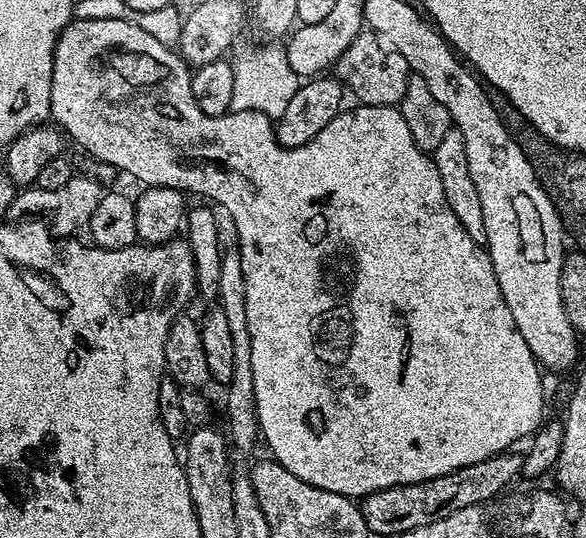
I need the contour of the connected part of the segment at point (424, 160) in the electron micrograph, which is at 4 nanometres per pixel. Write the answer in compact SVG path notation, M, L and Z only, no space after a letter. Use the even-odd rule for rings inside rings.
M73 17L68 27L56 37L54 48L54 72L50 80L50 118L53 123L69 139L72 138L92 157L96 162L110 164L121 175L129 174L137 178L141 187L161 186L162 188L174 188L191 192L191 190L204 190L204 194L217 207L224 206L226 213L232 217L232 226L236 229L236 242L242 260L242 272L246 276L246 324L250 328L250 364L254 372L254 400L256 401L256 424L259 437L268 445L267 453L275 462L282 464L286 472L294 472L298 480L306 480L306 484L314 484L314 488L322 488L326 492L338 492L338 496L346 496L353 500L362 500L368 494L378 492L382 488L394 488L398 484L414 484L422 480L434 480L434 476L446 476L458 468L466 468L470 464L478 464L487 458L493 458L495 454L505 453L515 444L519 438L527 439L535 435L545 421L544 415L544 382L540 379L542 367L530 352L530 344L522 340L522 332L518 332L518 324L514 324L514 316L510 316L510 308L506 308L506 300L502 300L502 292L498 288L498 276L494 276L494 264L490 260L487 249L481 243L475 242L458 224L458 216L454 216L450 204L446 204L446 192L442 192L442 180L438 177L438 168L433 164L431 157L425 151L414 144L410 136L410 128L402 116L402 112L394 106L362 106L357 105L356 110L345 109L326 128L314 136L306 144L298 148L284 148L276 139L276 128L273 119L268 118L262 112L256 111L231 111L222 116L206 116L202 108L198 108L198 100L194 100L194 88L192 87L192 70L187 62L180 57L179 53L171 45L163 43L150 36L144 28L131 18L122 20L112 19L78 19Z

